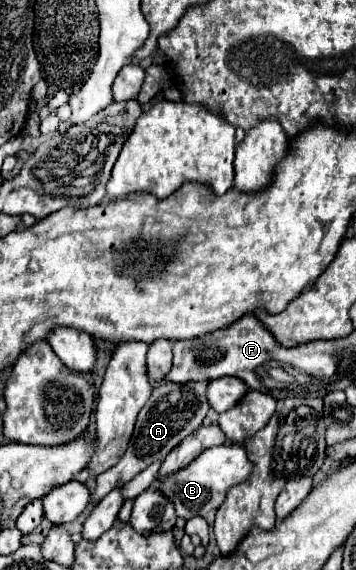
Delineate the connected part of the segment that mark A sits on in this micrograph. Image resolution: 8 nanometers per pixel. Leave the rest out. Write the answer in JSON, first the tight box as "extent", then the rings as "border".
{"extent":[90,381,210,505],"border":[[[164,381],[162,385],[154,387],[150,399],[138,413],[136,427],[134,427],[126,453],[114,467],[110,467],[110,471],[96,477],[96,489],[90,495],[92,505],[100,503],[112,489],[124,487],[148,465],[162,461],[184,437],[188,437],[194,429],[198,429],[198,425],[202,425],[202,419],[206,417],[206,413],[210,409],[210,405],[206,403],[206,387],[208,387],[208,381],[206,383],[186,383],[186,385],[176,385],[176,383]]]}

